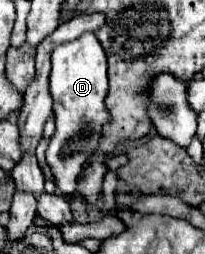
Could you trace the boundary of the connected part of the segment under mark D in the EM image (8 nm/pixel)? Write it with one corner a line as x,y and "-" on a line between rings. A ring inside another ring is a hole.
84,33
82,37
62,43
54,49
50,93
54,99
56,131
46,149
46,163
60,195
74,195
78,175
82,173
82,167
90,159
92,151
98,147
102,123
108,121
108,111
104,105
108,93
106,53
94,33

